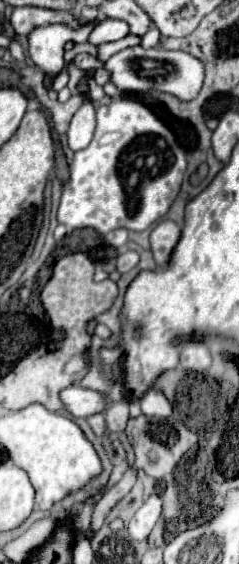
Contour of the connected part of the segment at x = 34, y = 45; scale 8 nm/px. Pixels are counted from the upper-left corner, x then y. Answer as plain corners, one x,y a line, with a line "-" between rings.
65,24
39,26
27,36
29,56
47,76
57,76
65,64
63,60
65,44
71,38
77,38
79,34
81,30
73,30

